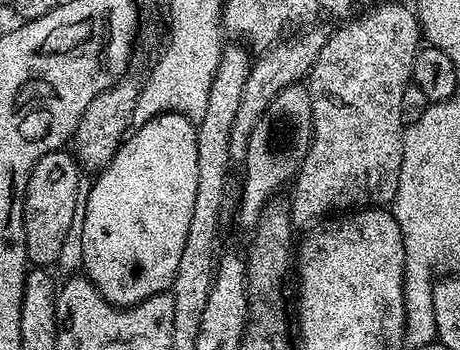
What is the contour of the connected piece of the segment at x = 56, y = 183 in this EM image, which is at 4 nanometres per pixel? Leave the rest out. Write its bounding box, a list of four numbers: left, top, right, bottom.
[22,151,83,269]

